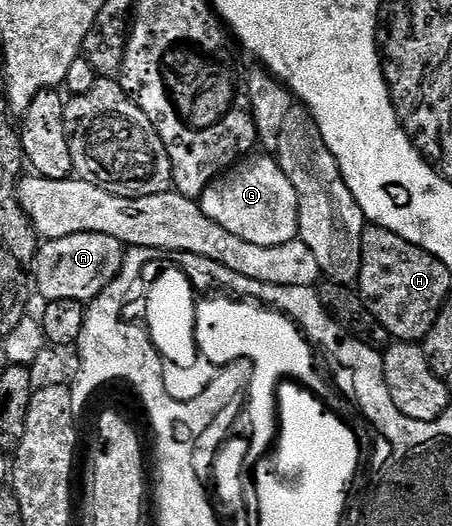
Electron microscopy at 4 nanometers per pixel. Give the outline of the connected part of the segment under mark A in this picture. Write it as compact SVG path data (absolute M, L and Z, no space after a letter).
M98 232L67 234L67 238L45 240L32 262L33 280L42 301L80 300L91 302L121 273L127 248L121 241Z

